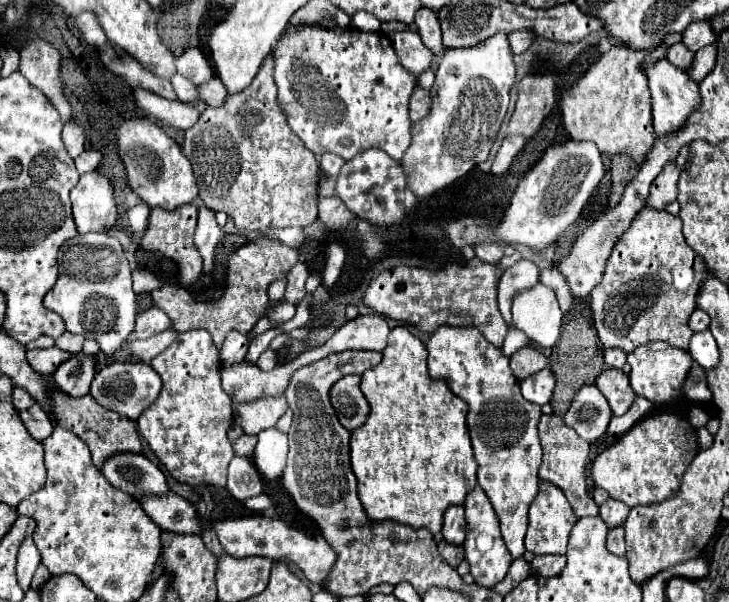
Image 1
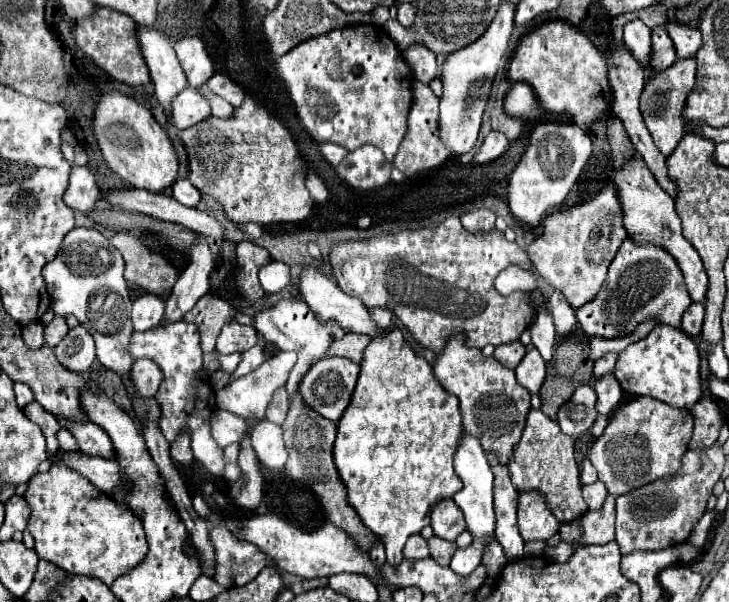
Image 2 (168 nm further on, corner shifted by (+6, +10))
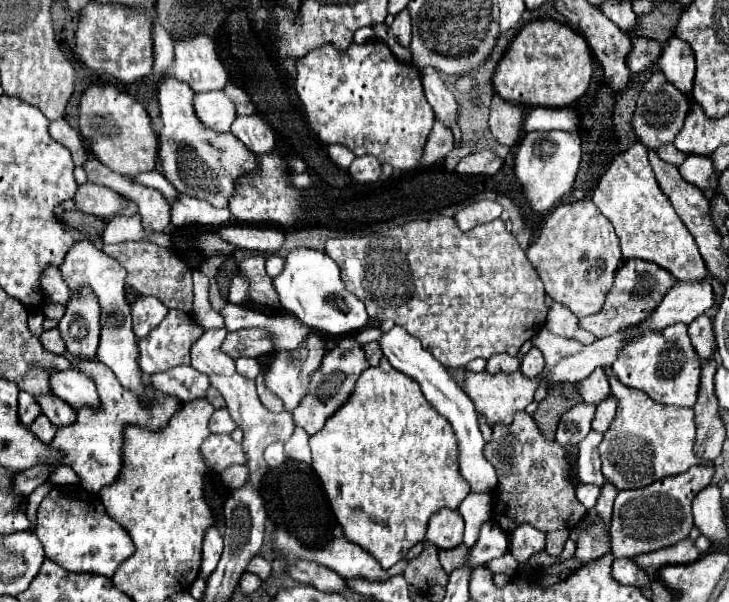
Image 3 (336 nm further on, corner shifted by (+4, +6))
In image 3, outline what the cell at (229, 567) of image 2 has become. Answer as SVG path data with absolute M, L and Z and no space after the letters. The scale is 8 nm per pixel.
M256 555L256 557L250 561L250 565L246 567L246 571L258 575L260 579L268 579L268 575L270 575L270 563L268 563L264 557Z

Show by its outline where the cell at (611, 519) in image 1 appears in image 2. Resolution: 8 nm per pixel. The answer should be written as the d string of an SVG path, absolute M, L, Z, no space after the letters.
M596 481L592 485L582 487L582 495L584 495L586 503L588 503L588 509L596 511L596 509L600 509L600 505L604 505L604 497L608 497L608 489L604 487L604 483Z

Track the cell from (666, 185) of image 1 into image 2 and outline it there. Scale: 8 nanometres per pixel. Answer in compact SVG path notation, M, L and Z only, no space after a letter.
M696 57L678 59L672 67L668 67L666 71L660 71L652 81L648 81L642 91L640 109L644 115L644 123L648 125L648 131L664 157L670 157L670 153L676 149L676 145L684 137L684 123L680 117L680 111L684 107L688 93L694 87L694 77L696 77Z

